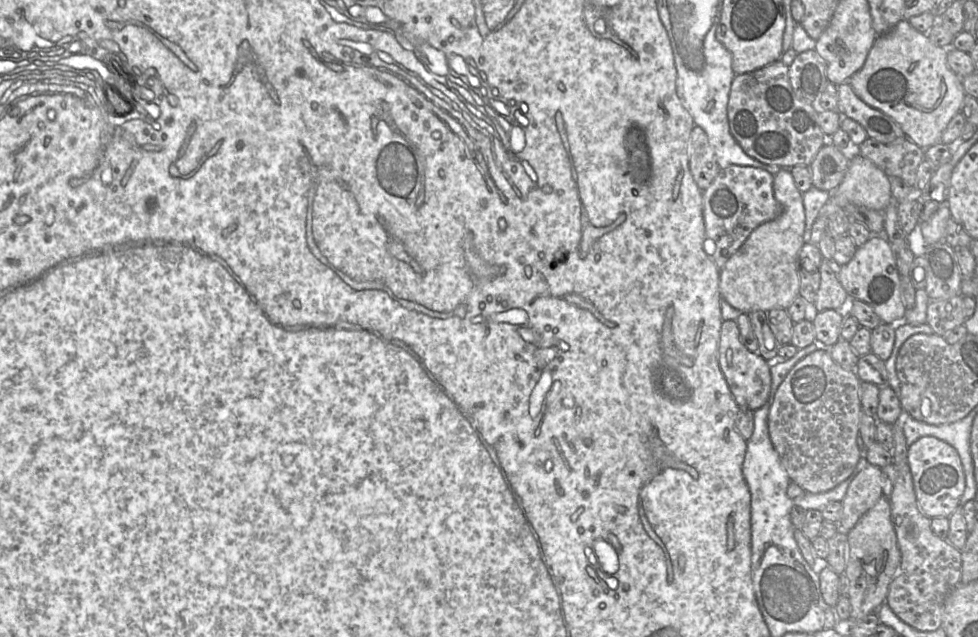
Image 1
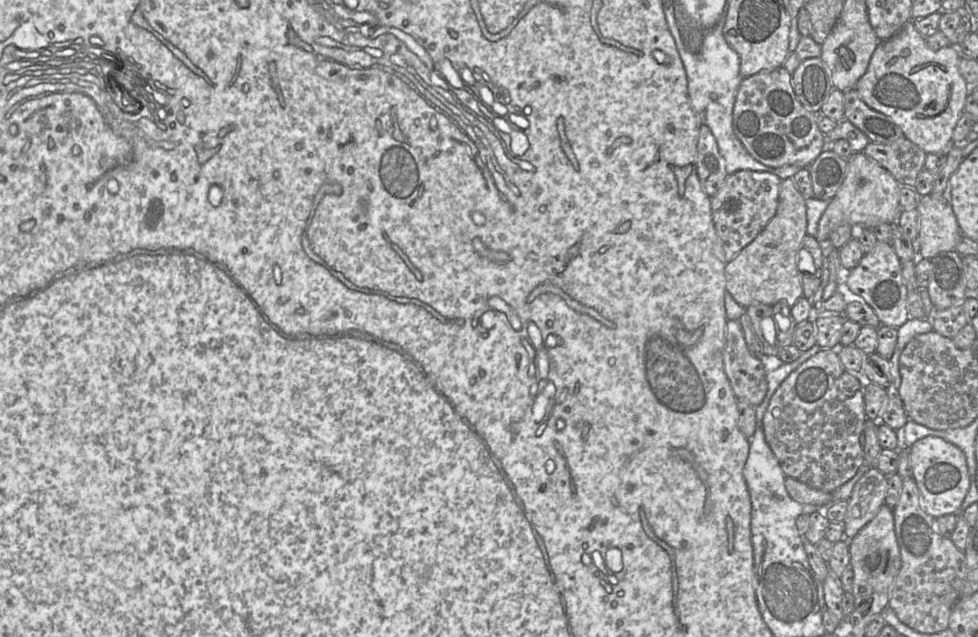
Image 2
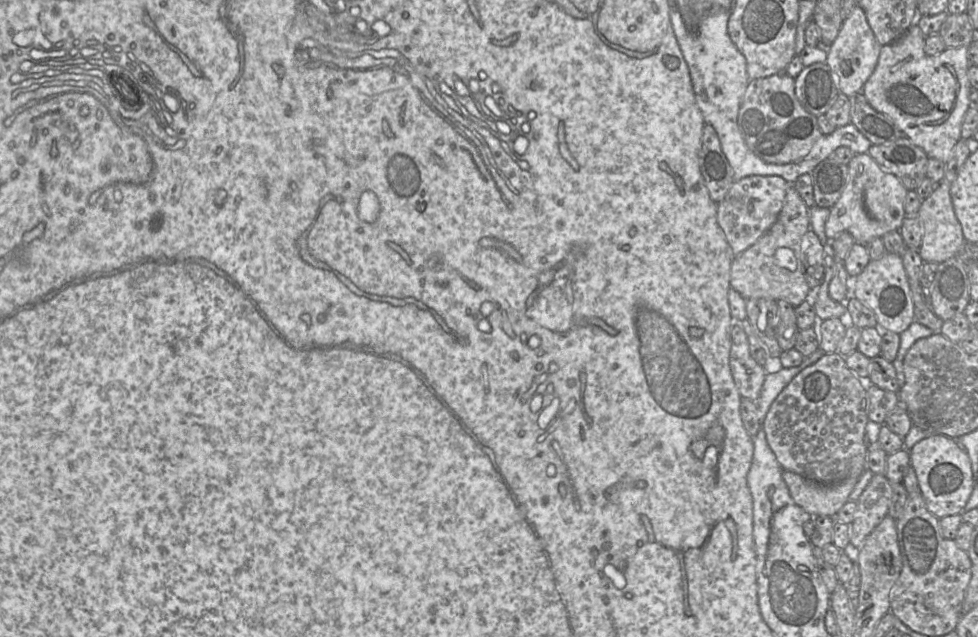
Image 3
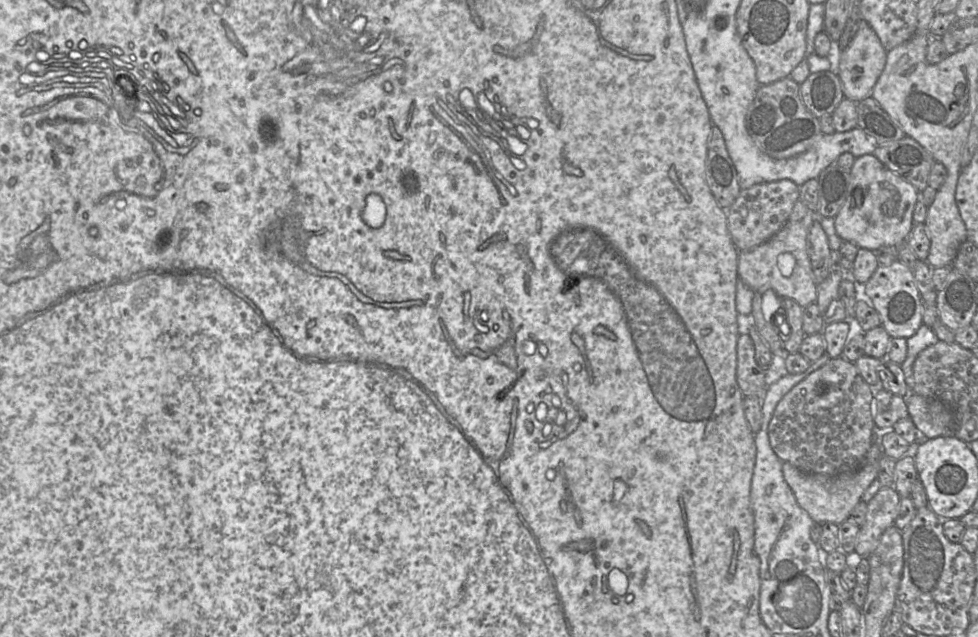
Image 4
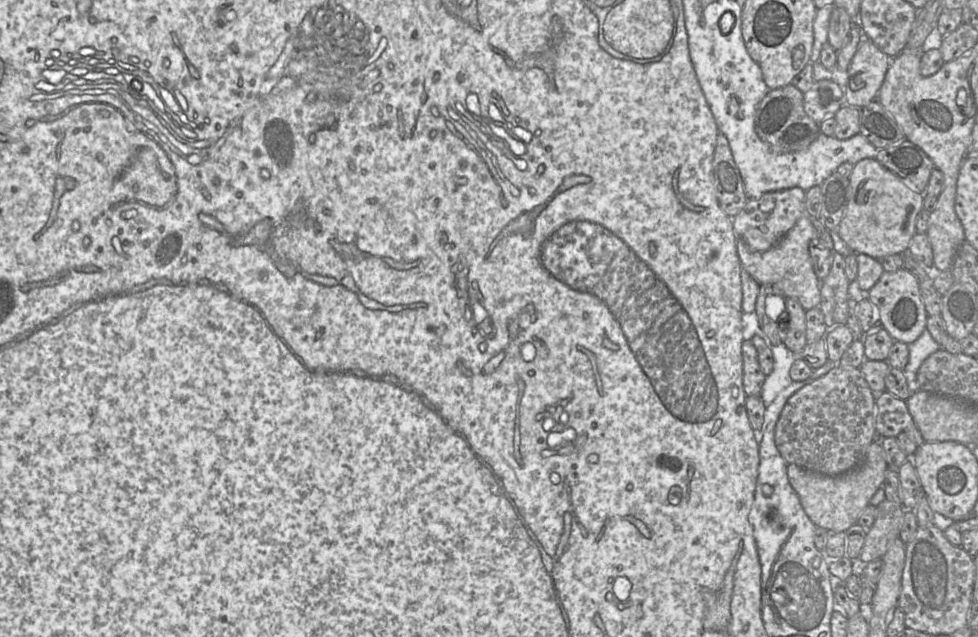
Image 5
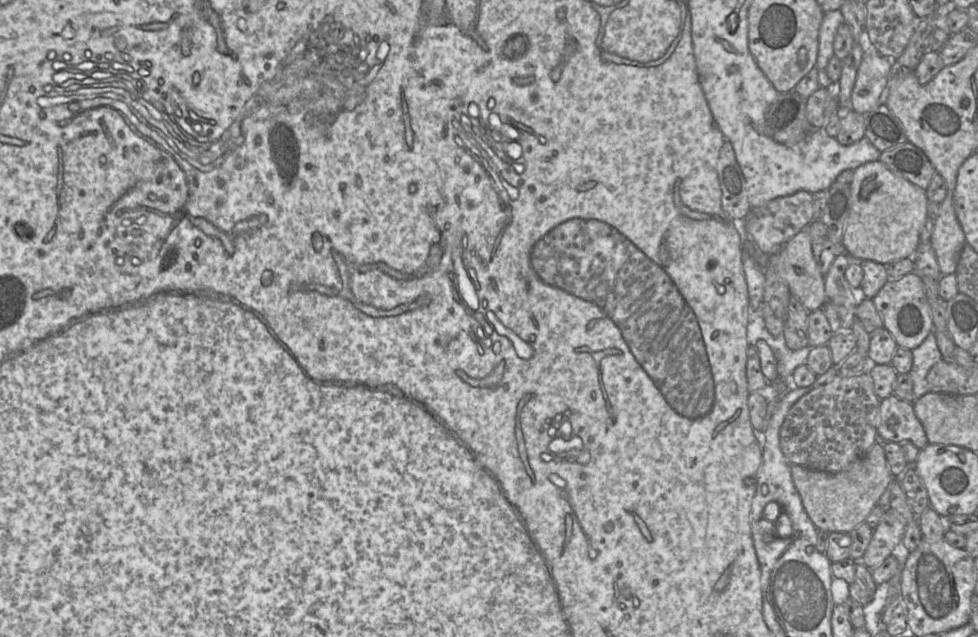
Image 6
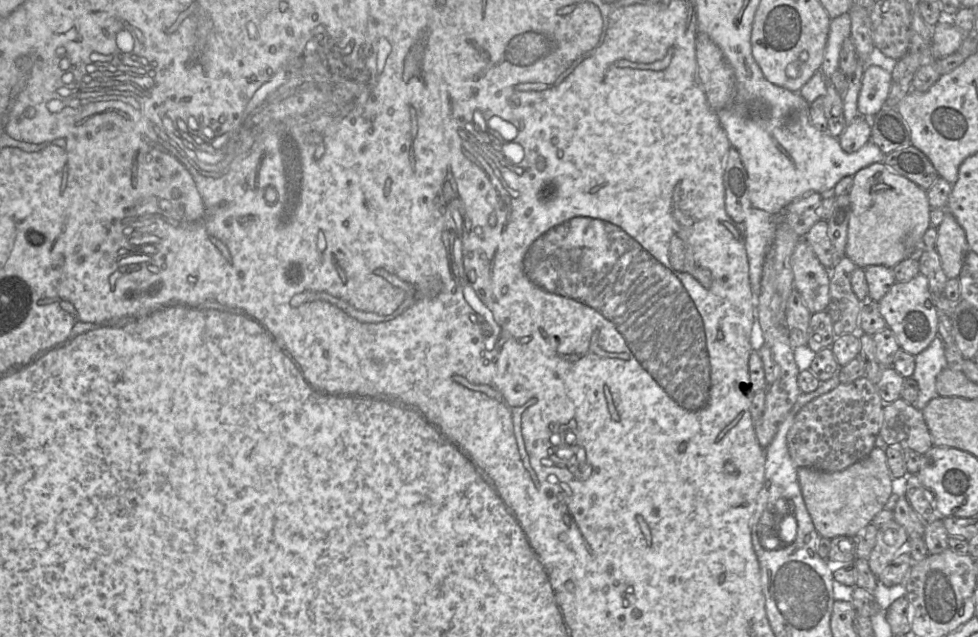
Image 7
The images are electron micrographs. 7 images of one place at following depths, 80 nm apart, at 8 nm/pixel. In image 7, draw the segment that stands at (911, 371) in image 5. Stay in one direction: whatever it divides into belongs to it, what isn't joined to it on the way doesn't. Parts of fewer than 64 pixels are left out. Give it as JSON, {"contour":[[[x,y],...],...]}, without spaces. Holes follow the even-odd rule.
{"contour":[[[937,335],[926,349],[915,355],[915,370],[912,377],[918,383],[919,392],[917,399],[911,404],[920,411],[931,399],[938,396],[936,377],[948,367],[944,351],[945,343]]]}

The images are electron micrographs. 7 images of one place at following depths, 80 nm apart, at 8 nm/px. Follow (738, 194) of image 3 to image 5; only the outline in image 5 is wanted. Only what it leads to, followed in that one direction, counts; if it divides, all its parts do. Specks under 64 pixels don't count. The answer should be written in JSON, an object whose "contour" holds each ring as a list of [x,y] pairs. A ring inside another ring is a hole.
{"contour":[[[794,187],[763,194],[758,199],[748,199],[741,211],[733,217],[733,228],[738,239],[742,239],[753,251],[764,252],[775,246],[797,223],[806,215],[805,192],[803,189]]]}

